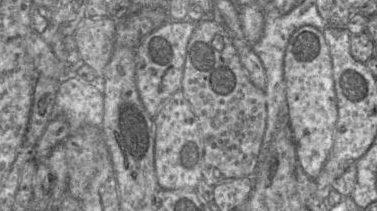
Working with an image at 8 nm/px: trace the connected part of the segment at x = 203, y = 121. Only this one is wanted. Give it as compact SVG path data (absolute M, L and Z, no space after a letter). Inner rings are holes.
M210 17L204 18L197 22L187 47L181 88L163 103L158 113L155 115L155 117L153 117L153 121L155 125L155 172L159 187L161 189L194 190L196 186L202 181L214 187L217 184L227 182L232 179L247 177L253 178L255 175L258 155L266 129L266 96L264 90L258 89L250 81L245 69L241 64L240 56L224 27L212 20Z

